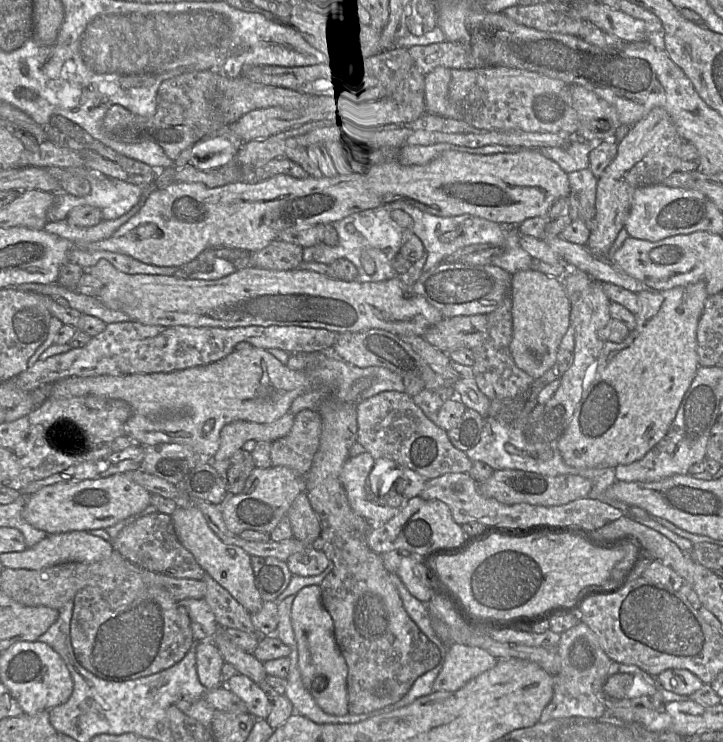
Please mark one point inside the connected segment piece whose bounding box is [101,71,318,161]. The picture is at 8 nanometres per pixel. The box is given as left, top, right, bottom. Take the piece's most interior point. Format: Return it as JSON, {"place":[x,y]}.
{"place":[193,105]}

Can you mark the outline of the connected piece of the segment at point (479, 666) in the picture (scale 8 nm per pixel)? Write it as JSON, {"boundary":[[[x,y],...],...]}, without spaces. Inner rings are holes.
{"boundary":[[[453,643],[446,646],[443,666],[432,684],[433,691],[456,691],[498,662],[486,650]]]}

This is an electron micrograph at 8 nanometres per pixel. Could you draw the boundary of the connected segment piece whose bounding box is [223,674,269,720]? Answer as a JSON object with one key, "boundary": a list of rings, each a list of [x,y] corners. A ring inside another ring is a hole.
{"boundary":[[[236,674],[223,685],[246,704],[248,712],[256,720],[267,718],[269,713],[269,695],[257,683],[245,675]]]}

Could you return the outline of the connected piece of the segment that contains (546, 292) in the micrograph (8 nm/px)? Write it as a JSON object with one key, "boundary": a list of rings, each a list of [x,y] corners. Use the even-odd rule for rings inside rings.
{"boundary":[[[531,269],[512,275],[510,294],[513,299],[511,355],[518,368],[538,379],[556,362],[561,340],[570,326],[571,303],[561,278]]]}

